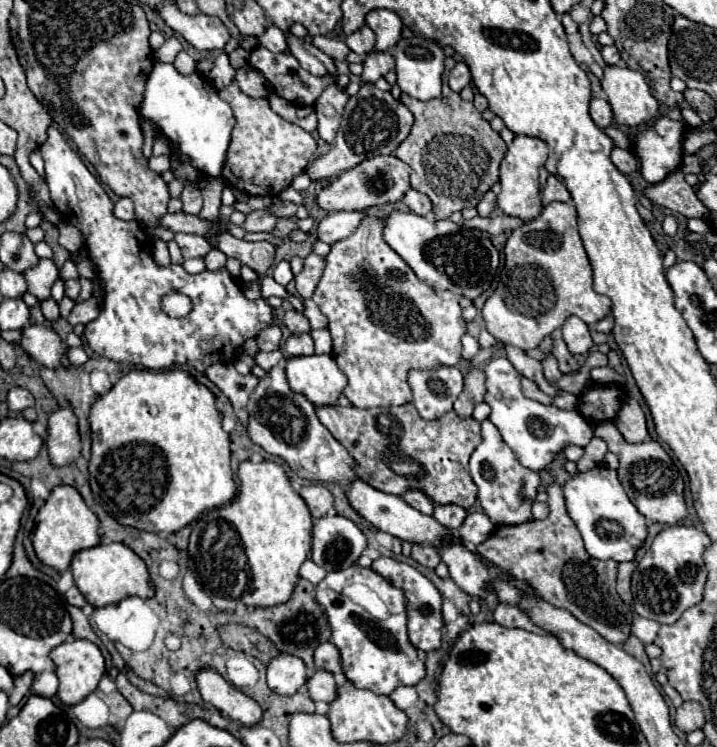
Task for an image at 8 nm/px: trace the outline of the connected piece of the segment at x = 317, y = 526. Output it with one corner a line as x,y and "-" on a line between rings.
327,514
317,518
313,524
311,560
327,572
355,564
365,546
365,534
345,516

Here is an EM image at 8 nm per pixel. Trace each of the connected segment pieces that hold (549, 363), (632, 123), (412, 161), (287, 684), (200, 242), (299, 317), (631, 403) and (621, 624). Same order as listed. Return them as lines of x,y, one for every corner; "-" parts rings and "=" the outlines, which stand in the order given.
547,356
547,358
543,360
543,374
545,374
545,378
547,378
551,384
557,384
559,378
563,376
563,374
559,372
557,360
553,360
553,356
=
605,66
601,84
619,126
635,128
659,114
659,102
651,96
641,72
629,70
627,66
=
447,58
443,94
439,98
421,102
405,94
401,96
401,102
413,112
415,124
411,134
395,150
395,156
411,166
411,188
431,198
437,218
449,218
457,210
477,206
481,196
499,180
499,164
507,152
507,144
483,120
481,112
449,88
447,76
453,66
455,60
=
277,656
267,666
267,684
273,692
281,696
291,696
299,688
303,688
309,680
307,668
303,660
297,660
297,656
=
175,234
175,242
179,244
185,258
203,258
211,250
211,244
197,234
=
289,310
283,318
283,324
291,330
291,332
309,332
311,326
309,326
309,320
305,318
303,312
297,312
297,310
=
631,396
619,410
619,416
613,424
619,428
619,432
627,442
643,442
649,438
645,414
637,404
637,400
633,400
=
553,484
547,488
549,516
545,520
531,520
519,526
501,526
495,528
495,534
489,536
483,544
477,546
479,554
493,562
505,572
529,580
535,592
553,606
563,606
577,620
597,630
603,638
613,644
623,644
631,632
631,606
627,606
615,592
617,566
603,560
591,560
583,540
577,532
577,526
567,514
565,498
561,486

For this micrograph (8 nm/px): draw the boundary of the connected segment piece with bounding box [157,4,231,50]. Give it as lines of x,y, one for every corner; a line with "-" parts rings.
165,4
161,10
157,10
157,14
197,50
223,50
231,40
229,30
219,18
205,14
187,16
181,14
175,4

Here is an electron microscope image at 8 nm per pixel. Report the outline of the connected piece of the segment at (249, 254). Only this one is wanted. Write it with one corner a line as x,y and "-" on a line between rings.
221,236
217,240
217,248
227,256
235,256
241,264
251,266
257,274
265,274
275,262
275,246
269,242
247,242
237,240
235,236

